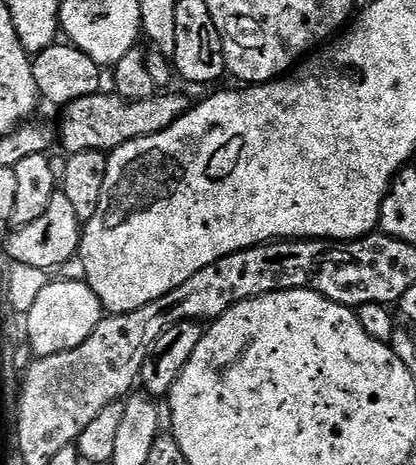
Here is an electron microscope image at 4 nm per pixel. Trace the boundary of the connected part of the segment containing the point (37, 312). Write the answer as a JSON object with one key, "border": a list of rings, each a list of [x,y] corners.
{"border":[[[51,280],[47,287],[38,293],[31,309],[26,312],[28,318],[28,340],[35,358],[57,356],[57,352],[69,352],[77,348],[97,328],[99,321],[105,317],[101,300],[89,288],[86,281],[70,282]]]}

